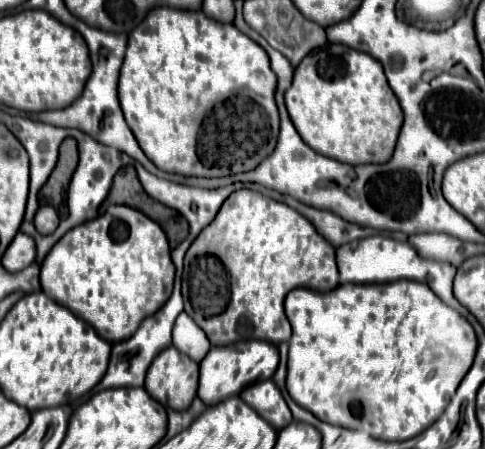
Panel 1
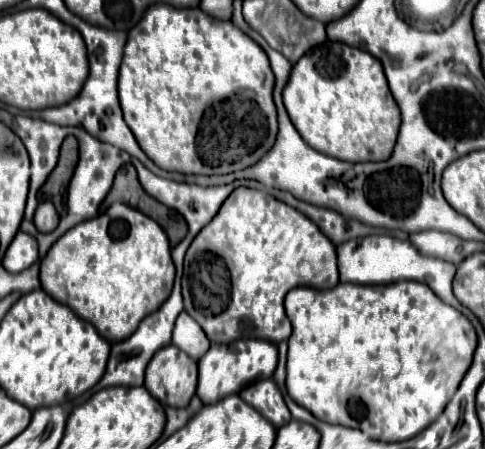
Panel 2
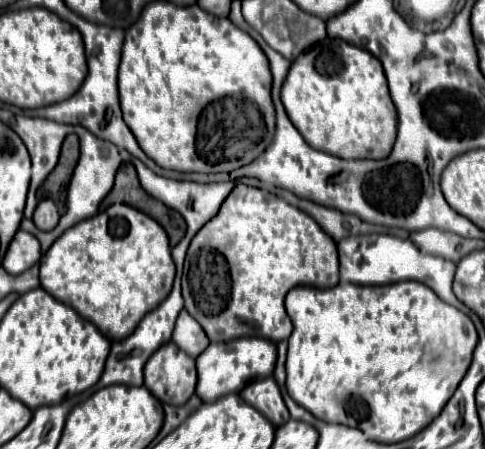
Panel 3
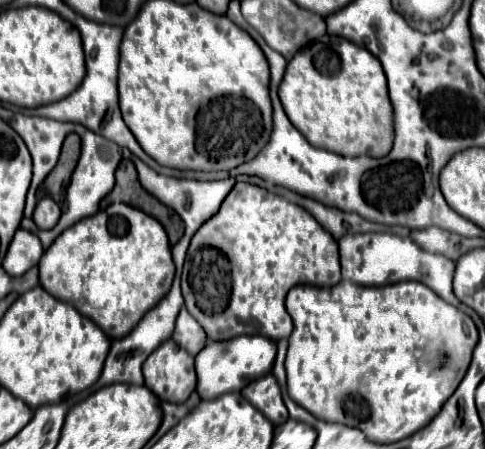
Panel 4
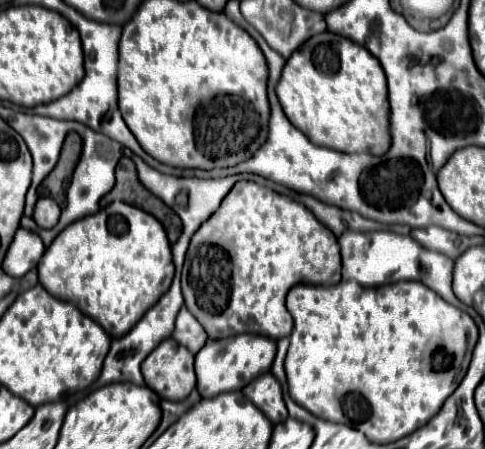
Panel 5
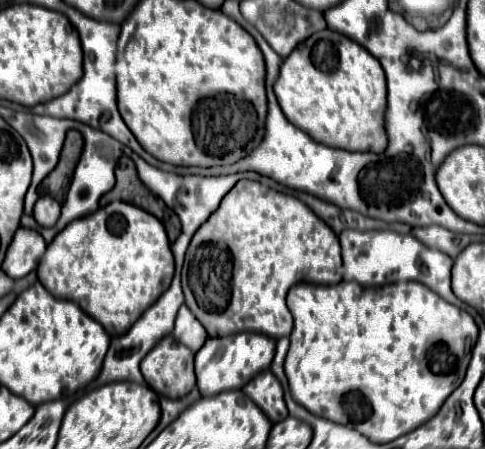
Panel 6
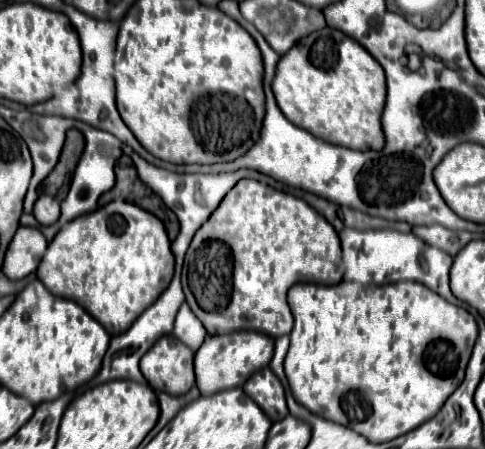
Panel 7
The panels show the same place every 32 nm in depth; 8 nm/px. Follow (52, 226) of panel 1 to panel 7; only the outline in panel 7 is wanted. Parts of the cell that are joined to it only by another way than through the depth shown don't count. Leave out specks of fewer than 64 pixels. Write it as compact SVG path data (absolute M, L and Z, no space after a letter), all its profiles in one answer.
M40 196L34 204L34 216L42 226L50 226L60 218L60 202L52 196Z

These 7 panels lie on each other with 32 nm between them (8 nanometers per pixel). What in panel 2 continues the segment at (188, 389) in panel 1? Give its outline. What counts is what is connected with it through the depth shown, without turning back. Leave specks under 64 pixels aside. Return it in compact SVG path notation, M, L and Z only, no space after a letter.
M166 346L156 352L146 368L144 386L152 396L172 408L186 408L196 394L198 366L176 346Z

